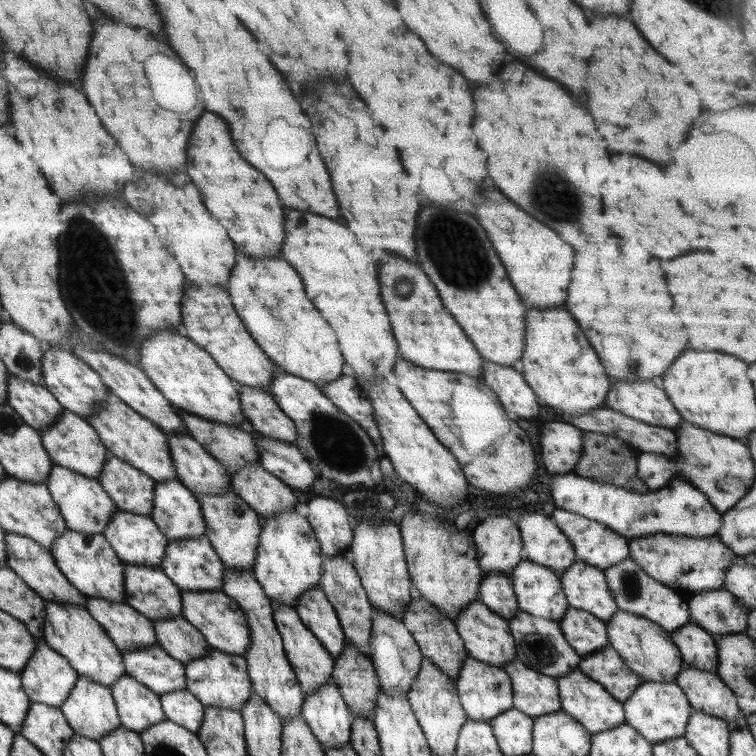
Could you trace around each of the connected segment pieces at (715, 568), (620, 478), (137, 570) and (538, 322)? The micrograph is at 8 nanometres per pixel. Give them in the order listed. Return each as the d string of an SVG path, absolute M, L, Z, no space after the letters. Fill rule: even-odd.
M657 534L631 540L627 546L628 557L641 567L647 577L684 596L695 592L705 592L705 590L723 589L725 572L736 559L736 555L722 541L719 541L717 535L688 538ZM665 552L667 552L667 562L663 562Z
M582 431L582 449L573 472L581 478L606 482L607 484L620 486L631 492L645 494L648 488L636 477L637 452L637 448L627 448L627 442L624 442L620 438L597 432Z
M123 563L124 603L150 621L182 616L178 587L160 570Z
M563 308L529 310L524 314L524 349L520 358L522 377L543 404L558 413L579 416L605 406L611 380L601 370L597 354Z

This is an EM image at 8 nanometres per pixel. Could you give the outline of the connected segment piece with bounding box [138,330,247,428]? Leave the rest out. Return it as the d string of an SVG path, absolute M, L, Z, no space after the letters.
M160 330L141 343L139 352L139 368L173 408L217 424L246 427L247 420L242 413L239 386L194 342L177 332Z

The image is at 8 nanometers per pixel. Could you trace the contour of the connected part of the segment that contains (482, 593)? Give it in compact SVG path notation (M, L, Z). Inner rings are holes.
M487 573L482 576L477 599L501 618L513 618L518 611L510 580L501 573Z

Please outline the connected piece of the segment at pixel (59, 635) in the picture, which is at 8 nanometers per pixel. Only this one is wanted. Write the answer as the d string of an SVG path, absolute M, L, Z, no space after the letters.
M45 601L45 612L42 628L43 643L65 658L78 676L84 676L101 686L109 687L120 676L125 675L121 653L84 606Z

